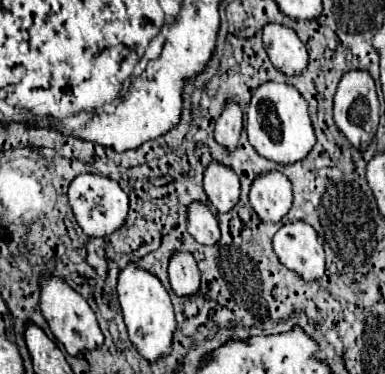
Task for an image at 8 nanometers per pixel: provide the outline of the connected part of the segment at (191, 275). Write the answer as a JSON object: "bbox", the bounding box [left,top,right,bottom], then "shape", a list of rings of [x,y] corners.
{"bbox":[170,251,200,295],"shape":[[[174,251],[170,257],[170,285],[178,295],[194,295],[200,289],[200,269],[188,251]]]}

